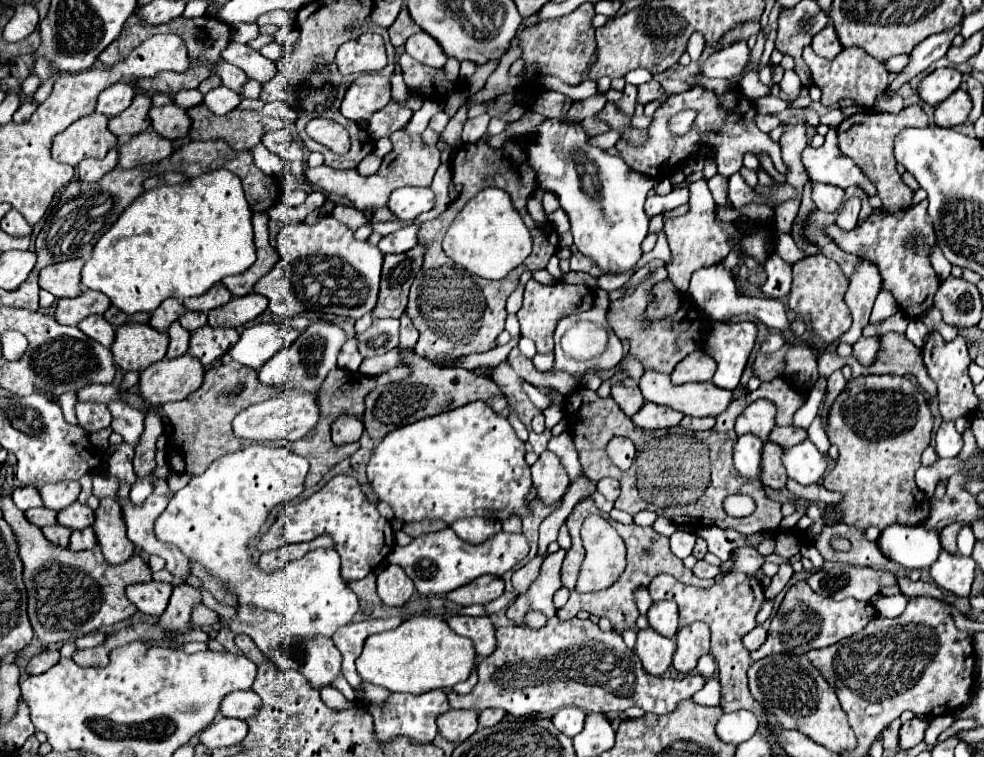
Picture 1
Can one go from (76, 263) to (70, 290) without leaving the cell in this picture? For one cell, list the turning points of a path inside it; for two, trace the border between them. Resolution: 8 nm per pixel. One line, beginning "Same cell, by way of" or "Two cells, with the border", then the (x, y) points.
Same cell, by way of (68, 277)

